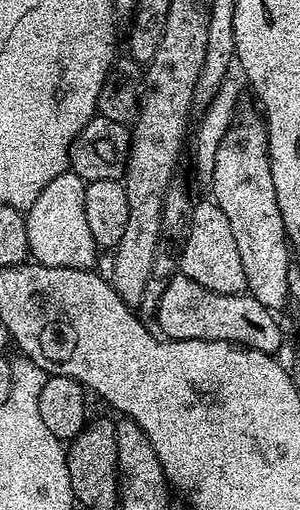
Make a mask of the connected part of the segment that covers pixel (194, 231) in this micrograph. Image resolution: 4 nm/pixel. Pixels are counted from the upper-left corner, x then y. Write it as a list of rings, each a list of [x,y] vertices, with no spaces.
[[[206,200],[192,207],[189,211],[189,221],[187,229],[184,231],[185,247],[181,250],[181,262],[179,258],[180,273],[185,274],[195,284],[203,284],[211,292],[220,294],[244,294],[247,276],[243,273],[243,260],[239,260],[239,248],[235,245],[235,236],[231,232],[231,224],[227,220],[227,215],[223,213],[223,208],[219,208],[217,203],[212,200]]]

